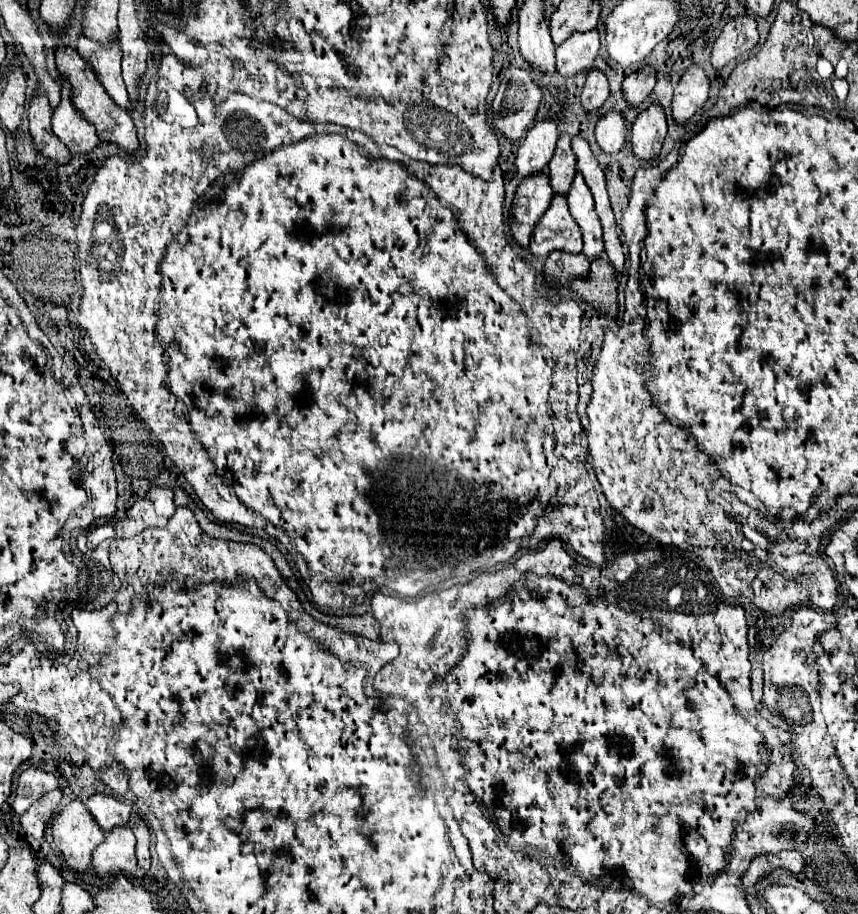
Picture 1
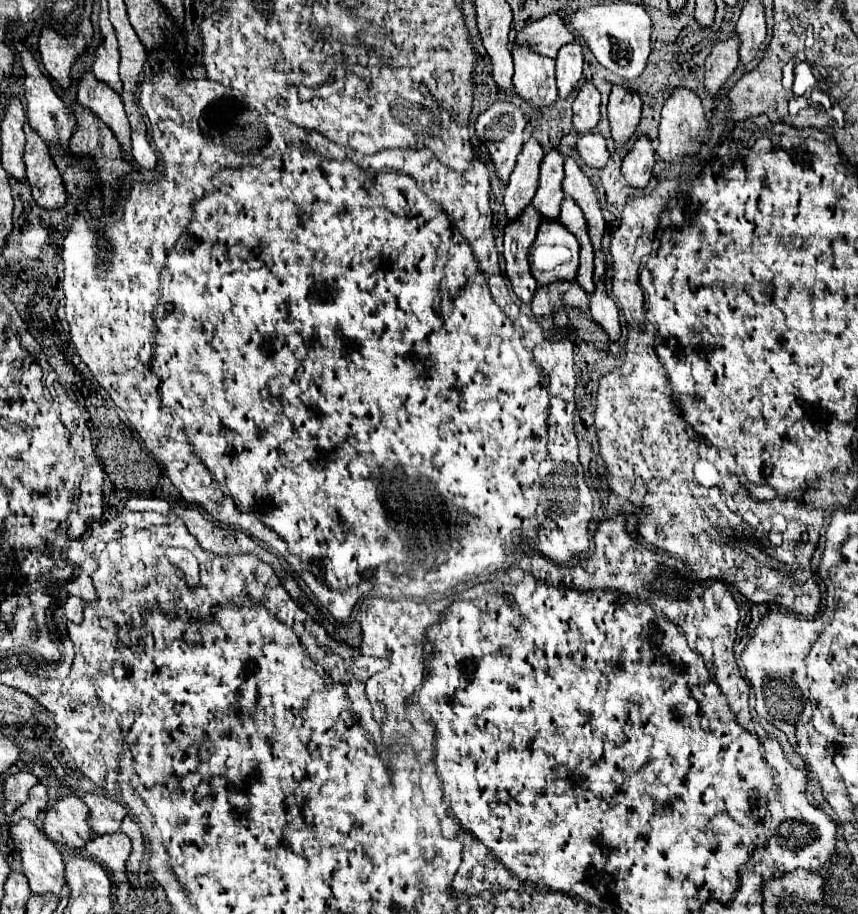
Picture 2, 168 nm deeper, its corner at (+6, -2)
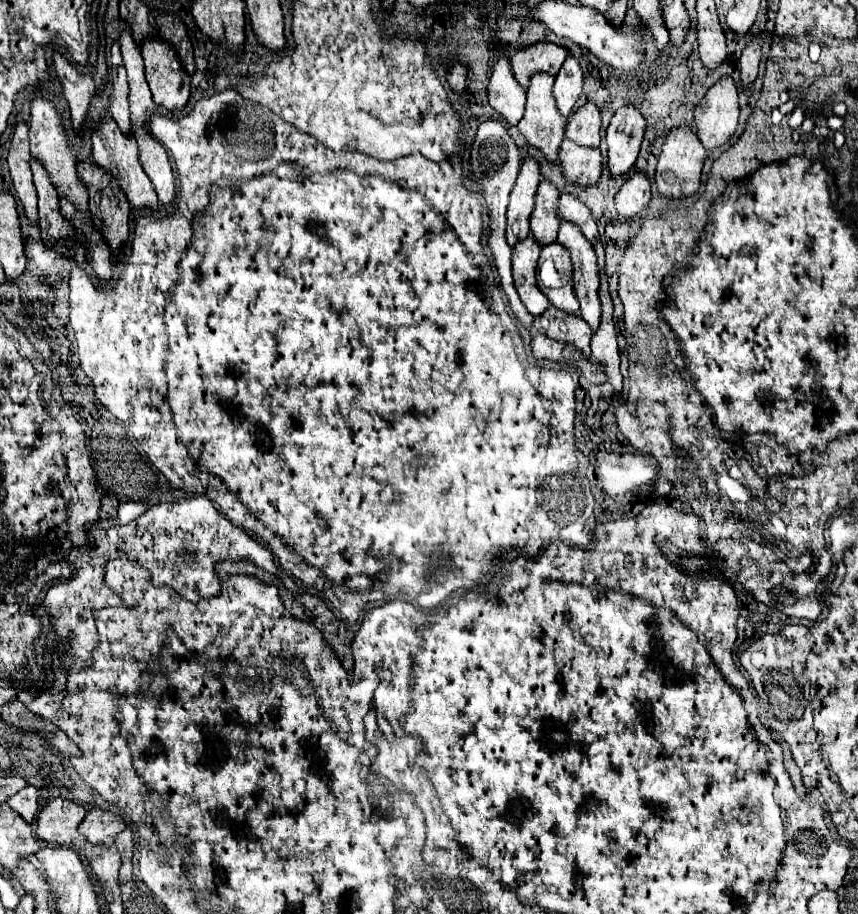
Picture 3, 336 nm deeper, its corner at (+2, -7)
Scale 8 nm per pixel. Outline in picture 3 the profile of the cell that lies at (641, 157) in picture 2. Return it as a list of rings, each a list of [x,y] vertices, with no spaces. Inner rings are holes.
[[[631,172],[615,196],[615,206],[619,216],[623,220],[637,218],[641,210],[649,204],[649,198],[651,198],[649,178],[641,172]]]

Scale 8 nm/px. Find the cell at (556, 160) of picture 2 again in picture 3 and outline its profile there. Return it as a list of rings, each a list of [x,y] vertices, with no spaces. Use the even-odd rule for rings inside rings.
[[[543,180],[537,188],[537,202],[531,214],[531,234],[539,246],[553,244],[557,240],[559,230],[557,200],[559,200],[557,188],[551,182]]]

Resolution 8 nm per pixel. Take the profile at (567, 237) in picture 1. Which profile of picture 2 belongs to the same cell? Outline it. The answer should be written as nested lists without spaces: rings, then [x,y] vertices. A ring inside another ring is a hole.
[[[541,219],[537,237],[529,249],[531,275],[539,285],[575,279],[579,267],[579,243],[557,219]]]

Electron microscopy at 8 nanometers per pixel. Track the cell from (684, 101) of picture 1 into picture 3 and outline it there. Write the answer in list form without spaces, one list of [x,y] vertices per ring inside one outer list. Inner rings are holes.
[[[679,126],[669,132],[669,136],[663,142],[663,152],[659,156],[657,172],[655,172],[655,184],[661,196],[667,196],[671,200],[687,198],[699,190],[699,180],[701,180],[701,168],[705,162],[707,150],[701,146],[697,134],[685,126]]]

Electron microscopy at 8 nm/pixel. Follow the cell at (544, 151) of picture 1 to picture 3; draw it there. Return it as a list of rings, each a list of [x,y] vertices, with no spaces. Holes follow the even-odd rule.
[[[527,158],[521,166],[507,208],[507,244],[511,248],[531,234],[529,216],[535,208],[537,186],[539,186],[539,164],[537,160]]]

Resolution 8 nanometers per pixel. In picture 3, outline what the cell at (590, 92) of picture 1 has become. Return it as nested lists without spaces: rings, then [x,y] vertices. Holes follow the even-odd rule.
[[[587,102],[577,112],[573,112],[573,116],[569,116],[565,136],[579,146],[597,148],[599,128],[601,128],[601,114],[593,102]]]

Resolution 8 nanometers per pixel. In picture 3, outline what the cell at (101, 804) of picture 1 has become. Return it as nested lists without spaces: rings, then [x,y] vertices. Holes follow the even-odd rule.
[[[91,808],[85,820],[79,824],[79,832],[87,838],[89,844],[105,844],[105,846],[113,846],[113,838],[125,828],[127,824],[121,818],[101,808]]]

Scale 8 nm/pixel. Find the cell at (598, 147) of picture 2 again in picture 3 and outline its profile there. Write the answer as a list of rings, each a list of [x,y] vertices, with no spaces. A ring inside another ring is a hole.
[[[563,140],[559,146],[559,162],[563,178],[579,186],[591,186],[601,176],[601,150],[585,148],[571,140]]]

